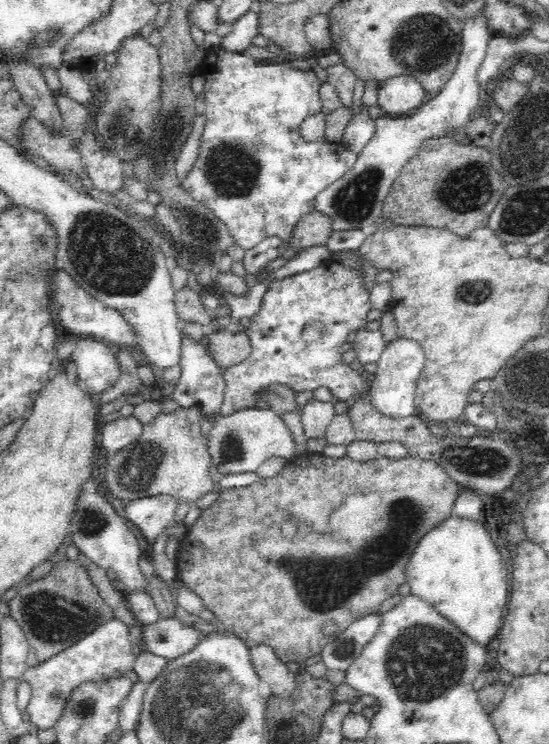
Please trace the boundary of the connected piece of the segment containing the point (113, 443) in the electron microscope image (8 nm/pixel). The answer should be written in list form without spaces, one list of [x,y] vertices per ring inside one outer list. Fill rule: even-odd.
[[[134,416],[118,418],[102,428],[102,450],[106,450],[103,456],[113,455],[128,444],[136,443],[145,428]]]

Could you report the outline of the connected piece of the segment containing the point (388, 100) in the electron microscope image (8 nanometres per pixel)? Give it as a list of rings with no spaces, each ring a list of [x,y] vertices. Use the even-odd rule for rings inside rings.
[[[408,74],[395,75],[379,84],[378,107],[390,117],[411,114],[426,96],[426,88]]]

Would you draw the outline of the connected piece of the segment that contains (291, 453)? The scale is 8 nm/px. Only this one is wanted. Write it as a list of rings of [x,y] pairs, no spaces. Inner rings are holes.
[[[260,407],[236,410],[234,414],[221,415],[214,428],[205,440],[210,453],[212,469],[217,476],[225,474],[242,474],[256,472],[260,464],[268,458],[287,458],[292,460],[297,456],[296,443],[286,427],[285,420],[279,412]]]

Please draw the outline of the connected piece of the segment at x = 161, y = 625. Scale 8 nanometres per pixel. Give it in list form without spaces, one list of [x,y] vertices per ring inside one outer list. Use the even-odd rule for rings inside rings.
[[[161,617],[158,622],[141,625],[142,650],[162,656],[167,660],[186,654],[200,642],[197,628],[184,624],[179,619]]]

